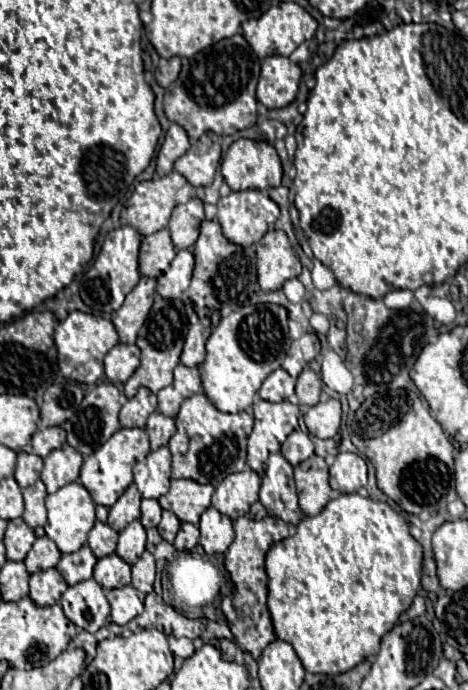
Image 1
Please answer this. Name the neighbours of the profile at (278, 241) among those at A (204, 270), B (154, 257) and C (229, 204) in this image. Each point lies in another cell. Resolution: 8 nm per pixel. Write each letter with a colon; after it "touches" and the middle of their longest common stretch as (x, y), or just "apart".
A: touches (256, 268)
B: apart
C: touches (262, 236)

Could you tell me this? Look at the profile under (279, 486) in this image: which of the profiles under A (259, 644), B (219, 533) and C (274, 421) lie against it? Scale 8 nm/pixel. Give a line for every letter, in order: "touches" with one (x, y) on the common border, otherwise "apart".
A: touches (281, 519)
B: apart
C: touches (265, 465)

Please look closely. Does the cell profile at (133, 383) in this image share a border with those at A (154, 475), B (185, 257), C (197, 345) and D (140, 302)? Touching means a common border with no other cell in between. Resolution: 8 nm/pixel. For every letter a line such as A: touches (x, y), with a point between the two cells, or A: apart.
A: apart
B: touches (167, 298)
C: touches (182, 347)
D: touches (145, 319)

